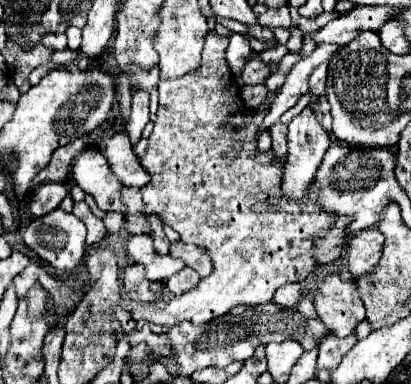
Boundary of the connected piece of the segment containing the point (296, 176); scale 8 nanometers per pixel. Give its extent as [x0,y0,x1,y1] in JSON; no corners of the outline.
[281,107,331,201]

